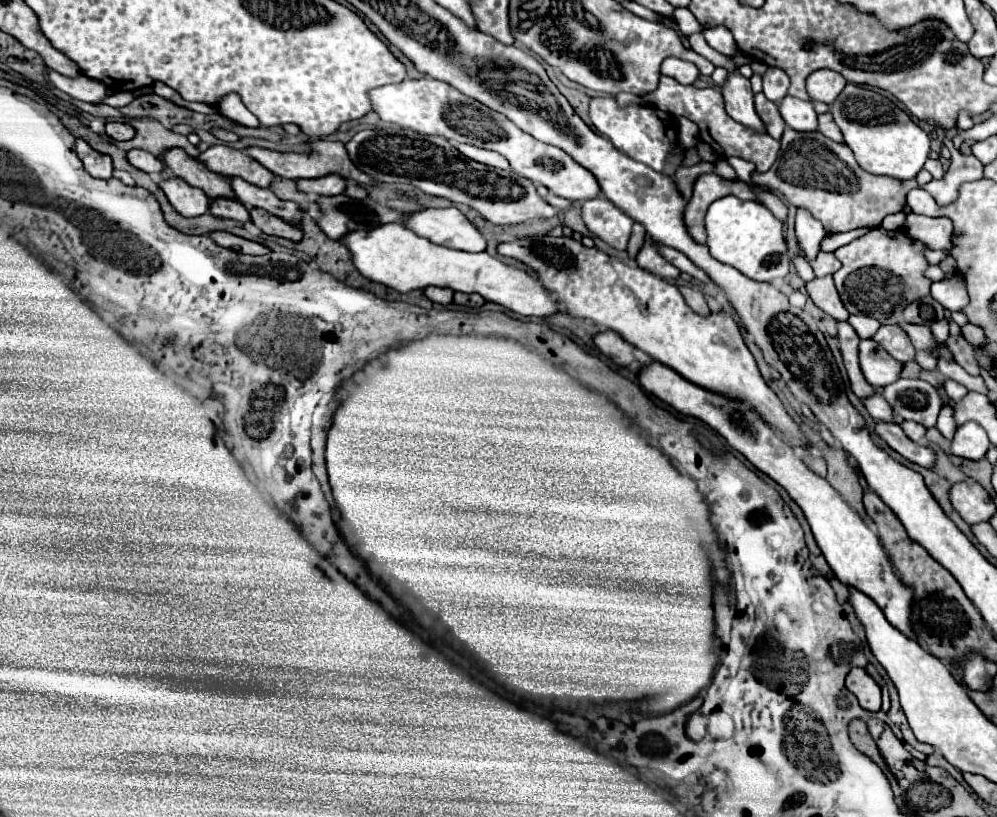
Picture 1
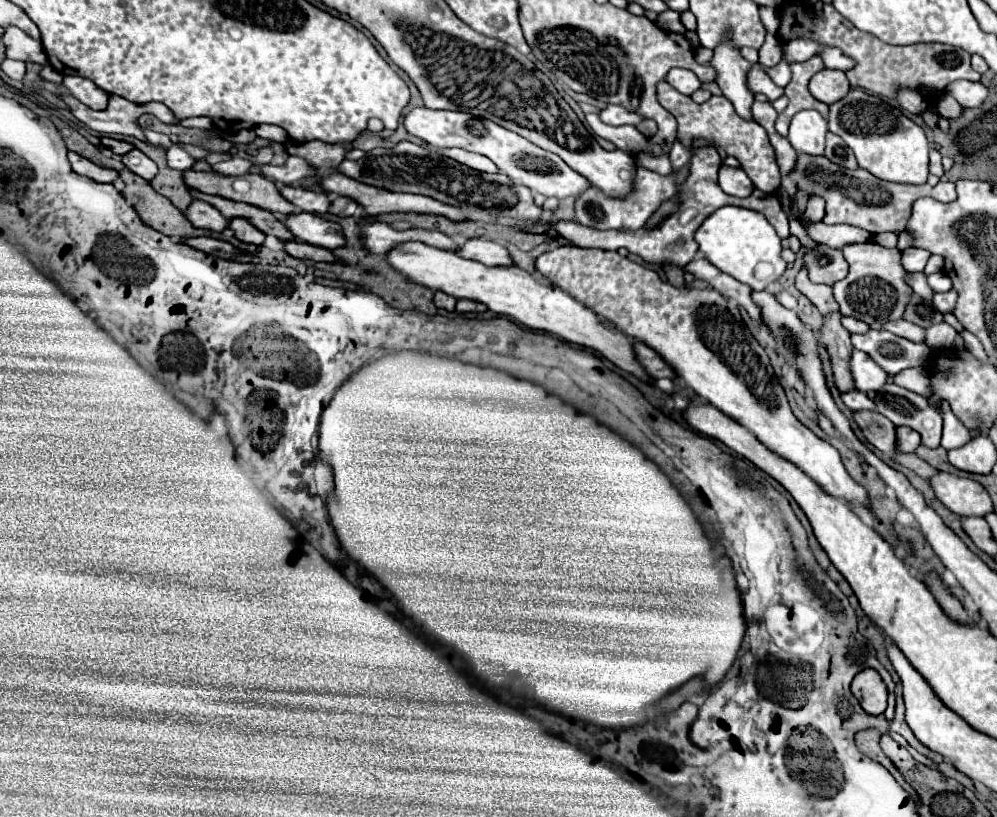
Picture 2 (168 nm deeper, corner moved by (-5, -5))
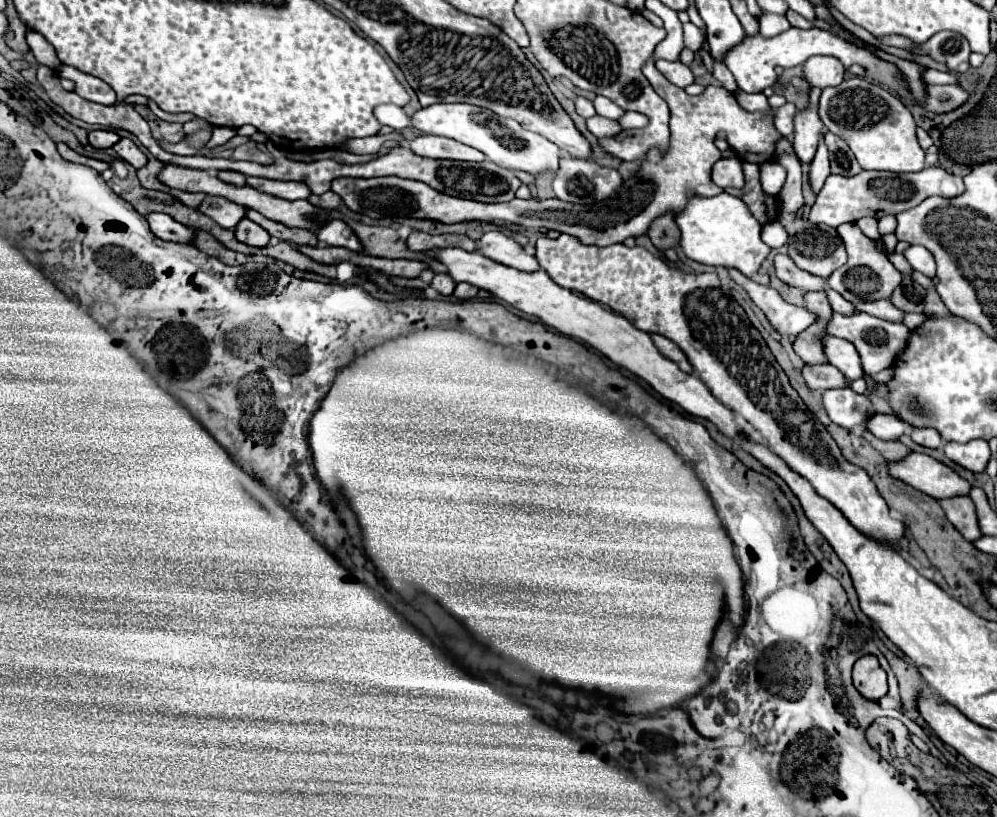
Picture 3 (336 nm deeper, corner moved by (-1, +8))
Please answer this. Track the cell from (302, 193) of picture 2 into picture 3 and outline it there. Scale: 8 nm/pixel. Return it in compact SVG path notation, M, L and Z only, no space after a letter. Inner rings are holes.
M247 178L245 180L247 186L269 194L269 196L277 196L283 200L301 200L307 198L311 192L307 192L307 186L295 186L295 182L271 182L267 178Z

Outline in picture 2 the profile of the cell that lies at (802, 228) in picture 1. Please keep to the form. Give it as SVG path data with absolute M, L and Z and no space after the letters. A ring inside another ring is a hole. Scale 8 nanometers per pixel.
M811 197L809 203L807 203L807 209L803 213L803 219L807 223L819 223L823 219L823 215L825 215L825 203L823 203L823 199Z

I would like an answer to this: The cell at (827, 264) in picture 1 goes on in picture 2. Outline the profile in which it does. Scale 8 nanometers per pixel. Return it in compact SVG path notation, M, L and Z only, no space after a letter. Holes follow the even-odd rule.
M819 245L815 251L807 251L803 261L809 267L809 279L813 283L833 285L847 275L847 261L839 249Z

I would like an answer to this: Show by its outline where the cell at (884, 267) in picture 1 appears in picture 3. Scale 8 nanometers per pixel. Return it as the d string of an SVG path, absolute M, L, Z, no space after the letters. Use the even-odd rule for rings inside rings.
M843 224L837 228L837 232L845 242L849 260L845 266L841 266L839 270L835 270L829 276L829 280L827 280L829 288L837 290L845 300L849 300L853 304L889 298L893 294L895 286L899 286L899 282L901 282L901 272L895 270L895 266L891 266L887 254L875 250L875 242L869 240L867 236L863 236L863 232L855 224Z

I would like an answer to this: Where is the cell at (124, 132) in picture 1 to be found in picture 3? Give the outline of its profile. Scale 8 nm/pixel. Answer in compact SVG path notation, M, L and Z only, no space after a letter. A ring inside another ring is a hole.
M93 130L93 132L89 132L89 144L93 148L99 148L99 150L111 148L117 140L119 140L119 136L113 130Z

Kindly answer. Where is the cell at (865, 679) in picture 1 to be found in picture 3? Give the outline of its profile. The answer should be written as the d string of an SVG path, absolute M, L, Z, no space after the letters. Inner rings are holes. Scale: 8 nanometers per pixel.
M863 656L853 666L855 688L869 700L879 700L887 694L887 674L875 656Z

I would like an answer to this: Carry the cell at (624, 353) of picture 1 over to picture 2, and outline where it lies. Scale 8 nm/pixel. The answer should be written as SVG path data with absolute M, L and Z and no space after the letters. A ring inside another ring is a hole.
M633 341L633 351L635 351L635 359L643 365L647 375L651 375L653 379L659 379L659 377L673 379L675 377L673 369L651 347L643 345L641 341Z

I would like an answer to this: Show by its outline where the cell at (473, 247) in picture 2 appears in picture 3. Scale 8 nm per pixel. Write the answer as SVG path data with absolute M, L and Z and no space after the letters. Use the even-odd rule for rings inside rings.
M493 230L483 234L483 238L477 242L479 252L483 252L487 258L511 266L515 270L523 272L537 272L539 262L535 256L529 256L513 238L505 236L501 230Z

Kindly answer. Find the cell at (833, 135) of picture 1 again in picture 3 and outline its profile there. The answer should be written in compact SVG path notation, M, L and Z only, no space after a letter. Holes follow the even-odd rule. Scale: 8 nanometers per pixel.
M825 134L825 144L829 148L829 160L831 160L831 174L837 176L855 176L863 168L859 162L855 162L855 156L851 150L847 150L847 144L841 138L835 138L835 134Z

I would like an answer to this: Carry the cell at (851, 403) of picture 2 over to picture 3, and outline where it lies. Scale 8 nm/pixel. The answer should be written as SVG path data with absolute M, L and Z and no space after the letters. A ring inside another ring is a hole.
M805 364L803 378L811 390L827 390L827 388L845 388L845 378L831 364Z

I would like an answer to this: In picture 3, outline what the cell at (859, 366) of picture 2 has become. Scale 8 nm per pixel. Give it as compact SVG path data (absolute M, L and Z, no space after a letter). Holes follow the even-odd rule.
M823 336L821 344L827 356L827 362L833 364L845 378L849 380L863 378L863 368L859 366L859 354L855 354L855 346L851 346L851 342L843 342L841 338Z

